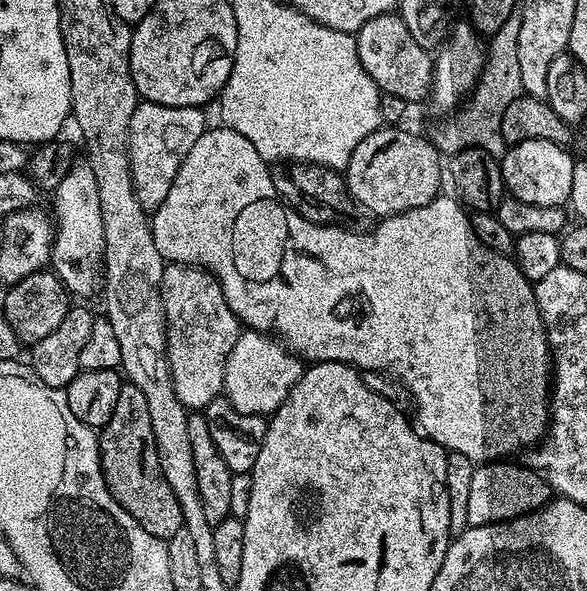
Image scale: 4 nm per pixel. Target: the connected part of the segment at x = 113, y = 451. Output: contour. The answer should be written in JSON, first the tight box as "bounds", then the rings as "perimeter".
{"bounds":[98,383,185,539],"perimeter":[[[131,383],[121,384],[118,407],[114,407],[110,423],[99,430],[98,436],[104,482],[122,508],[150,535],[161,539],[171,539],[179,529],[185,528],[182,507],[178,505],[170,483],[166,483],[162,475],[154,427],[150,423],[150,411],[146,407],[146,395],[142,395],[138,387]]]}

